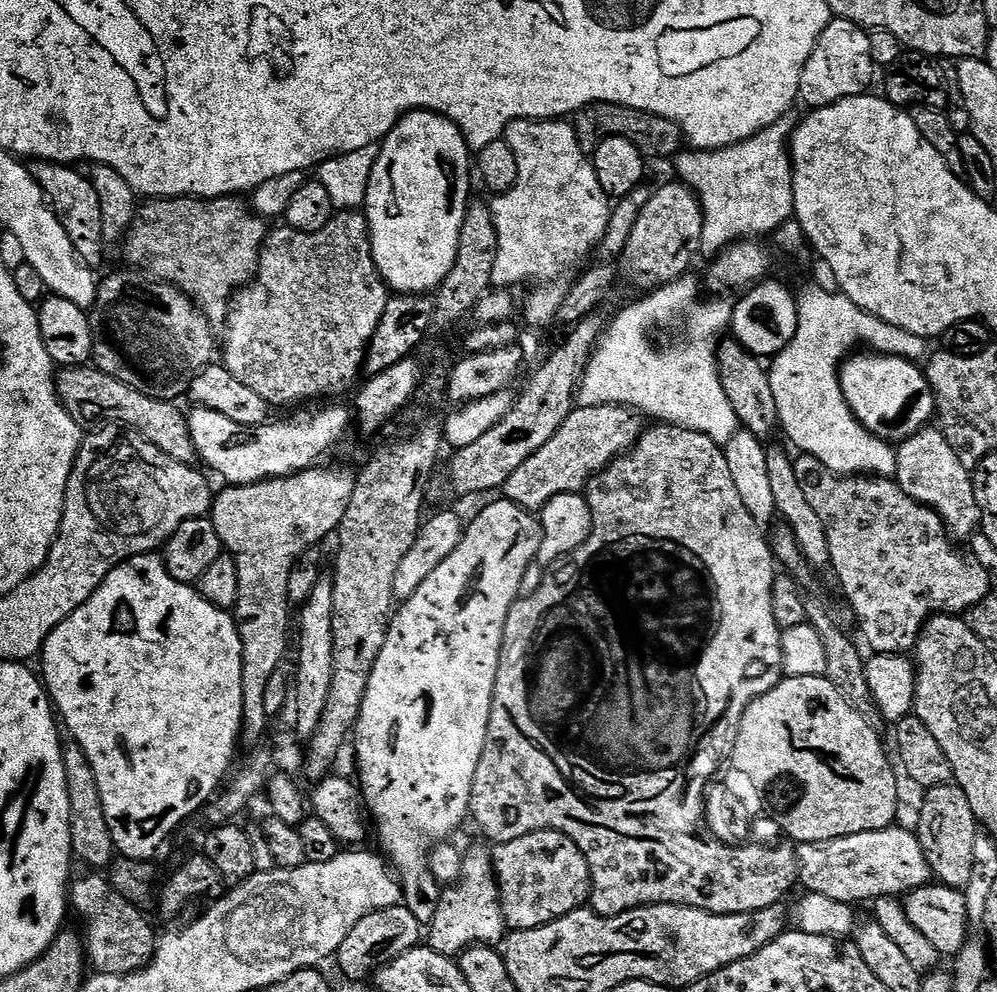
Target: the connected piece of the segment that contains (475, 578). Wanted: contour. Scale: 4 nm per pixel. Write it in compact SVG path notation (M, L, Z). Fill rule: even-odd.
M497 498L493 504L488 504L464 529L462 542L458 542L458 550L414 590L409 600L403 601L395 609L392 622L388 626L386 642L382 646L382 654L374 662L374 670L370 674L370 682L366 686L366 694L362 702L362 710L358 722L354 725L354 744L356 740L356 764L360 767L358 783L364 794L364 803L371 819L374 821L374 832L380 835L380 844L383 855L390 861L391 867L398 873L400 887L402 889L402 904L411 910L414 918L421 922L431 922L434 918L434 910L438 910L438 902L442 885L436 881L430 866L429 857L437 844L447 841L448 836L460 823L470 816L472 806L472 787L474 786L474 774L478 770L478 762L482 758L482 750L486 746L486 730L490 726L490 710L494 698L494 686L498 678L498 666L500 665L500 651L504 645L504 627L506 618L510 614L513 604L520 595L522 586L522 574L526 574L526 566L534 563L538 554L538 546L542 546L542 526L539 515L535 512L527 512L522 506L514 502Z

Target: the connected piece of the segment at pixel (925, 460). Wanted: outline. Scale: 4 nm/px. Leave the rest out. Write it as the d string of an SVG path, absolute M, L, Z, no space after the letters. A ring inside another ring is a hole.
M929 426L903 441L896 448L897 472L894 477L900 489L919 504L925 504L940 515L947 535L968 536L977 531L980 523L980 507L974 494L972 472L954 454L954 446L945 438L939 427Z

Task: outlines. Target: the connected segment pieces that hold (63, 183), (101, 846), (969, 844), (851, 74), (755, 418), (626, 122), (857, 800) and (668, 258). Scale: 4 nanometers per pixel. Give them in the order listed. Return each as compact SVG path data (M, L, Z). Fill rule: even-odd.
M37 160L30 168L62 230L66 230L70 242L76 245L80 259L96 270L103 262L106 251L102 234L102 202L98 202L98 190L94 190L91 179L85 173L83 176L80 170L79 167L66 164L49 164L47 160Z
M75 742L63 745L64 769L66 770L66 790L70 794L70 834L72 835L72 851L75 859L89 864L89 869L107 869L118 855L116 843L110 834L110 826L106 826L106 810L102 810L102 794L98 794L98 778L94 778L94 766L90 766L90 758L86 758L86 750Z
M955 782L927 789L923 796L924 801L920 804L920 817L916 820L914 831L920 838L920 845L928 859L931 875L948 888L963 890L970 882L970 870L974 862L974 842L978 835L978 821L974 810L970 810L970 801L966 799L966 794Z
M833 18L828 21L826 30L818 38L806 66L802 70L800 79L799 99L805 100L809 109L815 110L824 108L827 104L837 104L840 100L845 100L851 96L862 96L869 91L872 84L872 72L874 65L870 58L870 35L865 29L859 28L854 22Z
M735 338L721 339L716 347L716 352L718 376L721 378L722 390L726 390L726 398L734 410L737 425L743 431L754 434L754 438L765 442L771 441L771 436L780 428L780 415L778 414L778 406L774 402L774 390L770 386L769 369L765 365L764 368L760 365L763 364L761 357L755 356L752 352L747 352Z
M614 102L587 104L585 108L575 113L574 127L578 142L586 153L591 153L607 136L626 138L626 142L634 142L634 146L638 146L638 150L649 161L664 160L667 156L675 157L686 144L683 132L674 122L670 122L670 118L662 118L658 114L634 110L630 106Z
M823 675L810 678L789 676L781 679L780 683L775 684L769 692L762 694L757 700L750 702L750 706L746 706L746 710L742 714L736 745L730 749L730 759L738 762L742 773L754 782L755 788L759 789L762 794L762 802L767 815L772 815L773 822L789 836L785 836L789 841L795 842L797 845L825 844L831 840L846 838L850 834L862 834L893 827L895 820L892 819L895 818L896 807L900 804L900 788L896 785L897 769L894 764L894 769L892 769L892 764L888 761L883 746L880 745L880 734L877 729L869 726L866 718L862 718L862 714L858 714L858 710L854 710L854 706L850 706L850 702L846 702L846 698L842 694L838 694L838 690L834 690L834 686Z
M673 182L653 191L652 197L642 206L638 222L630 233L630 242L622 257L624 268L636 280L645 280L648 286L668 284L692 268L692 259L700 252L700 239L704 215L695 192L687 184Z

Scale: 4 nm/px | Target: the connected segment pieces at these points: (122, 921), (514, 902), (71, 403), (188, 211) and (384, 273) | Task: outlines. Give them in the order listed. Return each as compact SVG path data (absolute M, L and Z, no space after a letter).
M88 874L92 876L77 875L70 884L70 908L73 913L84 919L84 928L82 927L82 939L84 941L84 951L89 965L92 964L95 971L99 974L130 974L142 970L144 965L149 964L153 954L156 953L156 942L158 932L152 929L152 924L145 913L140 912L134 905L122 897L111 885L107 875Z
M531 832L491 849L492 865L496 871L496 884L500 888L500 909L509 929L521 932L534 930L585 907L592 891L592 875L582 850L561 832Z
M95 366L63 369L56 377L56 392L64 403L64 409L76 419L77 424L84 426L95 420L115 422L139 432L145 440L158 446L158 450L170 454L170 458L183 464L197 463L198 455L188 428L188 417L185 409L179 408L179 403L150 398Z
M165 196L163 198L148 198L143 201L136 209L136 217L130 227L128 233L124 235L122 241L122 249L124 248L124 256L129 260L133 269L139 270L141 273L147 274L153 280L163 280L165 284L173 284L174 287L182 289L188 296L195 300L196 305L202 309L207 320L213 322L224 322L228 319L229 307L237 293L237 291L249 284L256 277L256 271L260 265L260 251L264 245L264 239L268 236L270 228L265 217L256 215L255 211L250 207L247 199L235 196L217 196L214 200L201 200L198 196Z
M409 112L392 127L390 134L385 136L380 144L378 162L374 162L374 170L370 174L370 186L366 194L364 208L368 218L368 234L372 238L372 253L374 262L378 266L380 276L389 289L396 294L432 294L440 287L446 274L450 274L450 266L454 266L454 258L458 258L458 234L462 230L462 218L466 214L470 197L468 191L472 188L472 180L468 175L473 175L474 168L470 163L470 149L464 140L463 134L458 130L454 122L450 122L445 116L437 112Z

